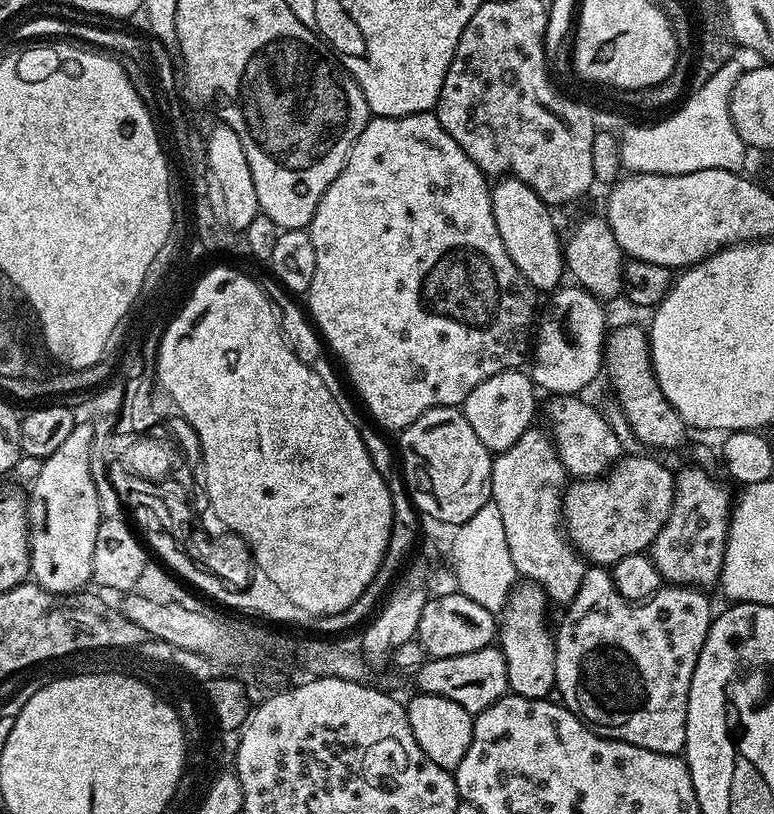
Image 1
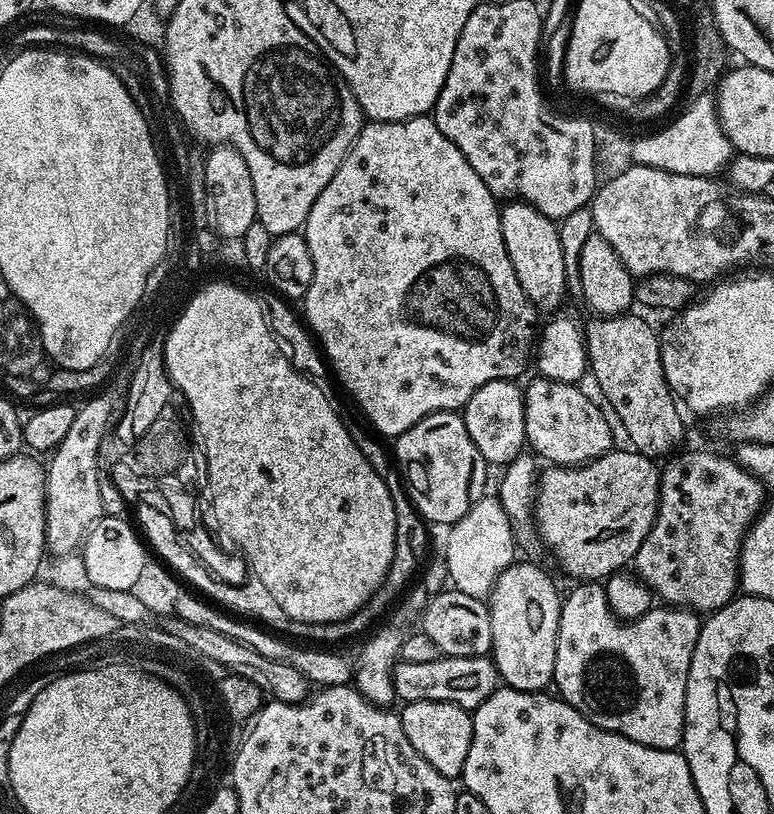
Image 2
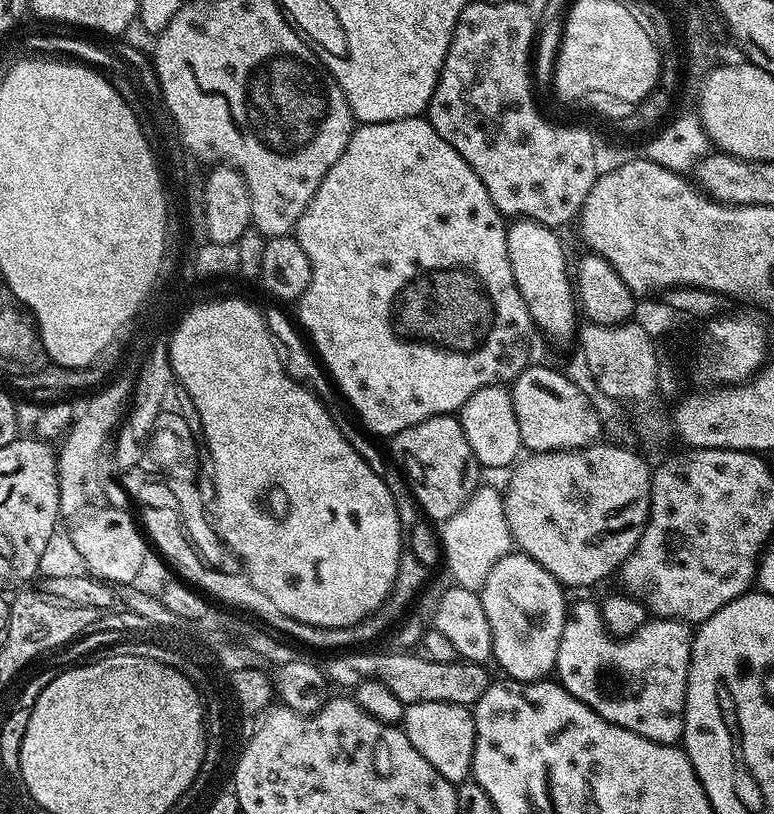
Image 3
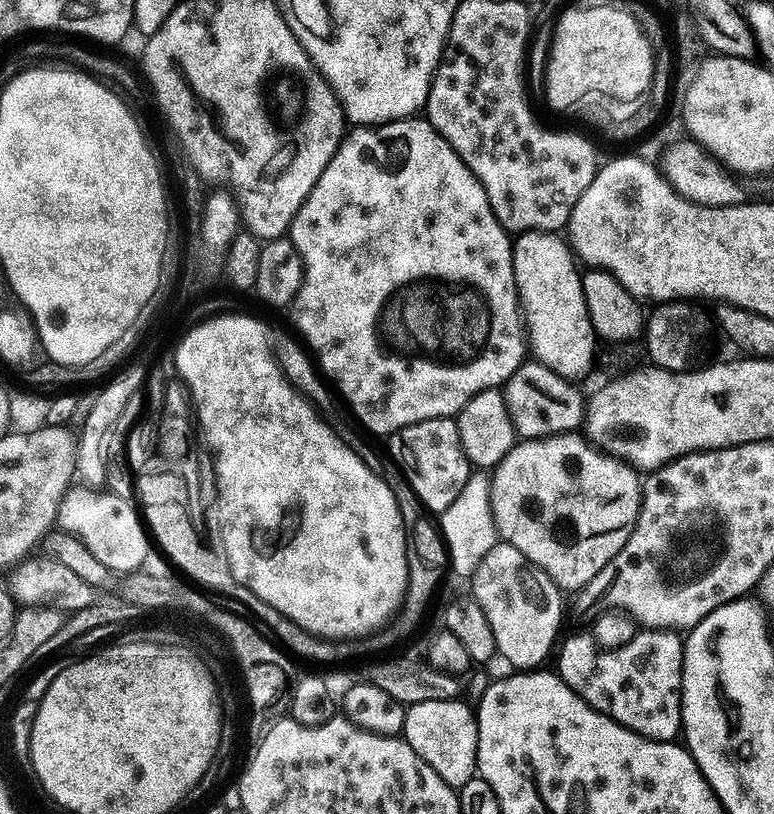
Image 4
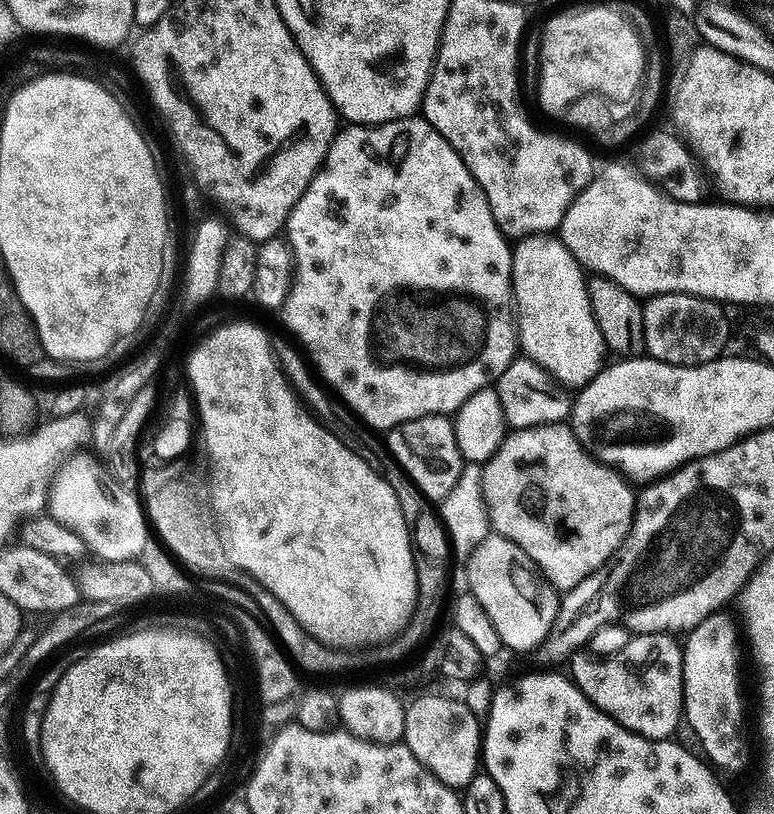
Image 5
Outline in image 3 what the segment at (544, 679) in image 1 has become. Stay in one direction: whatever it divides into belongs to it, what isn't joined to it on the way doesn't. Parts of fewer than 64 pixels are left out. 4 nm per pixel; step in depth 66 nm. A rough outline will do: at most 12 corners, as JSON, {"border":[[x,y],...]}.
{"border":[[519,550],[479,590],[507,679],[555,669],[560,581]]}

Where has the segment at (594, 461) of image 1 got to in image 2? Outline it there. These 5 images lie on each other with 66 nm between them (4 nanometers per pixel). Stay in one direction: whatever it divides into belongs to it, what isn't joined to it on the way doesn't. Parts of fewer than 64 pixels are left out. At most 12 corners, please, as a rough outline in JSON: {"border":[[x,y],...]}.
{"border":[[576,384],[524,388],[526,444],[552,466],[613,451],[613,421]]}

